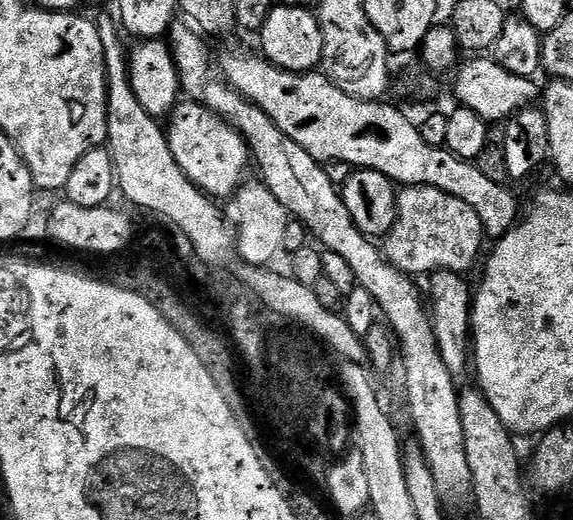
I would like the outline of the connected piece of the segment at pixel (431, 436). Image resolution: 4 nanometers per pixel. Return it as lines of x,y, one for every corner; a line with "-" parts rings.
176,21
171,24
171,30
169,32
169,46
171,48
171,52
173,53
173,57
175,58
175,64
177,65
177,69
179,70
179,85
182,91
182,94
186,96
188,100
192,103
199,103
203,107
208,107
211,112
215,115
219,115
222,117
225,122
232,127
233,130
239,132
242,135
243,140
247,142
250,154
253,156
253,161
259,165
259,171
261,174
261,182
267,186
267,188
273,193
273,197
277,197
277,201
281,201
281,205
285,210
287,210
288,216
292,220
299,220
300,223
303,223
304,226
307,228
308,232
312,236
315,235
317,238
320,239
318,242
322,244
327,251
332,251
333,253
337,253
338,256
342,258
349,265
349,267
353,271
353,277
355,278
357,286
361,289
365,289
365,293
369,293
369,297
373,297
373,301
375,304
378,305
379,310
381,312
382,318
385,320
386,326
390,328
393,332
394,338
397,340
397,347
398,350
401,352
403,350
403,375
407,378
407,407
411,410
411,423
415,426
415,435
417,438
418,446
423,448
423,456
427,458
427,464
429,465
429,469
433,473
433,481
437,485
437,489
439,490
439,497
444,501
450,501
450,499
459,499
462,495
470,496
472,494
471,490
471,474
469,473
469,461
465,457
465,433
461,429
461,409
459,408
459,397
461,394
460,388
453,383
453,378
449,375
449,370
445,369
445,364
441,357
439,356
438,351
438,341
437,337
434,336
434,325
432,323
432,316
429,314
429,307
428,304
425,302
423,304
423,299
419,296
419,291
415,288
416,280
412,278
410,275
406,275
404,271
399,271
393,264
387,262
386,259
383,257
383,252
380,250
378,246
375,247
370,238
368,236
363,235
361,233
361,229
357,229
357,225
353,225
353,217
349,217
349,209
345,209
345,201
343,200
343,196
341,194
340,188
335,187
333,185
333,181
329,181
329,177
327,176
327,168
322,163
318,163
316,159
313,157
309,157
309,153
305,153
305,149
301,149
301,145
297,145
297,141
293,141
293,137
289,137
285,133
281,133
281,129
277,129
277,125
273,122
268,115
266,115
262,109
257,106
255,103
250,103
248,99
244,96
239,94
238,91
235,91
231,88
230,85
227,84
227,80
223,78
218,66
213,62
213,55
211,59
211,51
207,48
208,40
204,38
202,34
190,22
187,21

